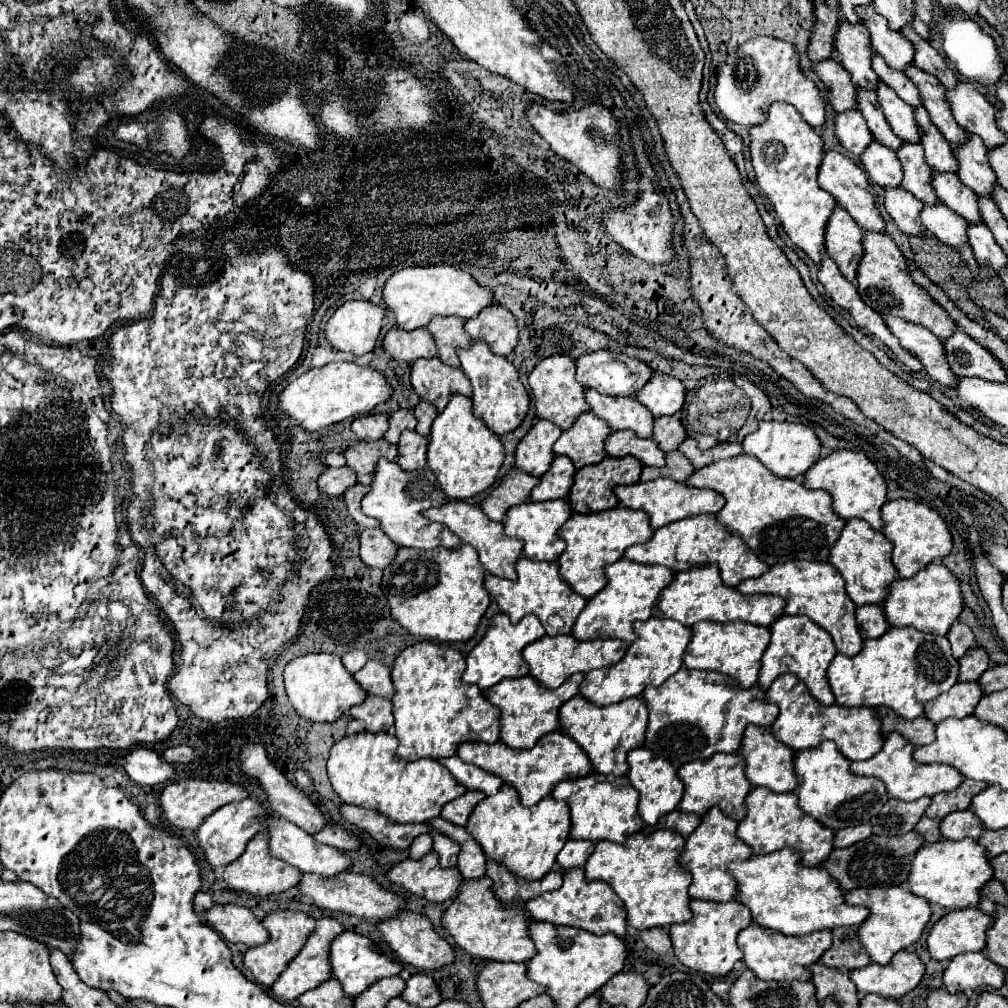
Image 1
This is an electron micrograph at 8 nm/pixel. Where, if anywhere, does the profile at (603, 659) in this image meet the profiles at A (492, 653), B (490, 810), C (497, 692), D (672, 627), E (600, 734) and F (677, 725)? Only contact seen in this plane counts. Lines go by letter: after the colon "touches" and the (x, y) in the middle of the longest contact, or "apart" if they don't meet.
A: touches (522, 651)
B: apart
C: touches (558, 685)
D: touches (611, 664)
E: apart
F: apart

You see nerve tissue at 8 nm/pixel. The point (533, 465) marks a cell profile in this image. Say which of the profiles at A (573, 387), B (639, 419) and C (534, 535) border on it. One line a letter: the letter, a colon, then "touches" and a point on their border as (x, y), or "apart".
A: touches (551, 423)
B: apart
C: apart

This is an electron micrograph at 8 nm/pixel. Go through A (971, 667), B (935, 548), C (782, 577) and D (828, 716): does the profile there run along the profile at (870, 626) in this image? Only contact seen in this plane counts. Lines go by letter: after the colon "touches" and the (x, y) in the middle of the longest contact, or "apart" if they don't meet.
A: apart
B: apart
C: touches (857, 623)
D: apart

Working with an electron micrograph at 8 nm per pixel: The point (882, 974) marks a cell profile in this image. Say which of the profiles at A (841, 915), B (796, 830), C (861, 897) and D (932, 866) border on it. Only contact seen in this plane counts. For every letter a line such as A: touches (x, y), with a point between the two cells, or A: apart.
A: apart
B: apart
C: touches (891, 958)
D: apart

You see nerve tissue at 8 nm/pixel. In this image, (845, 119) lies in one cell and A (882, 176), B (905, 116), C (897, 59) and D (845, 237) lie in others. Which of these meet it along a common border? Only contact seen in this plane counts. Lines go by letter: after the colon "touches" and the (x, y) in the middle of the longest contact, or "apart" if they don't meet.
A: touches (866, 147)
B: apart
C: apart
D: apart

